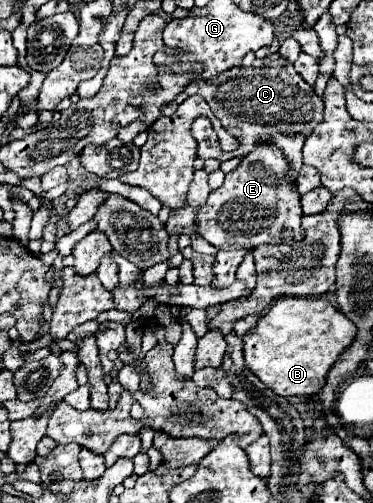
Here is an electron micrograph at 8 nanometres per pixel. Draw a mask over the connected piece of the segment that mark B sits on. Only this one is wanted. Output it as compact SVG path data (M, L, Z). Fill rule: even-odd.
M281 298L257 320L255 328L243 336L245 366L277 396L315 396L325 386L327 372L339 358L339 352L351 344L351 336L355 336L355 324L335 310L331 302L323 298Z

